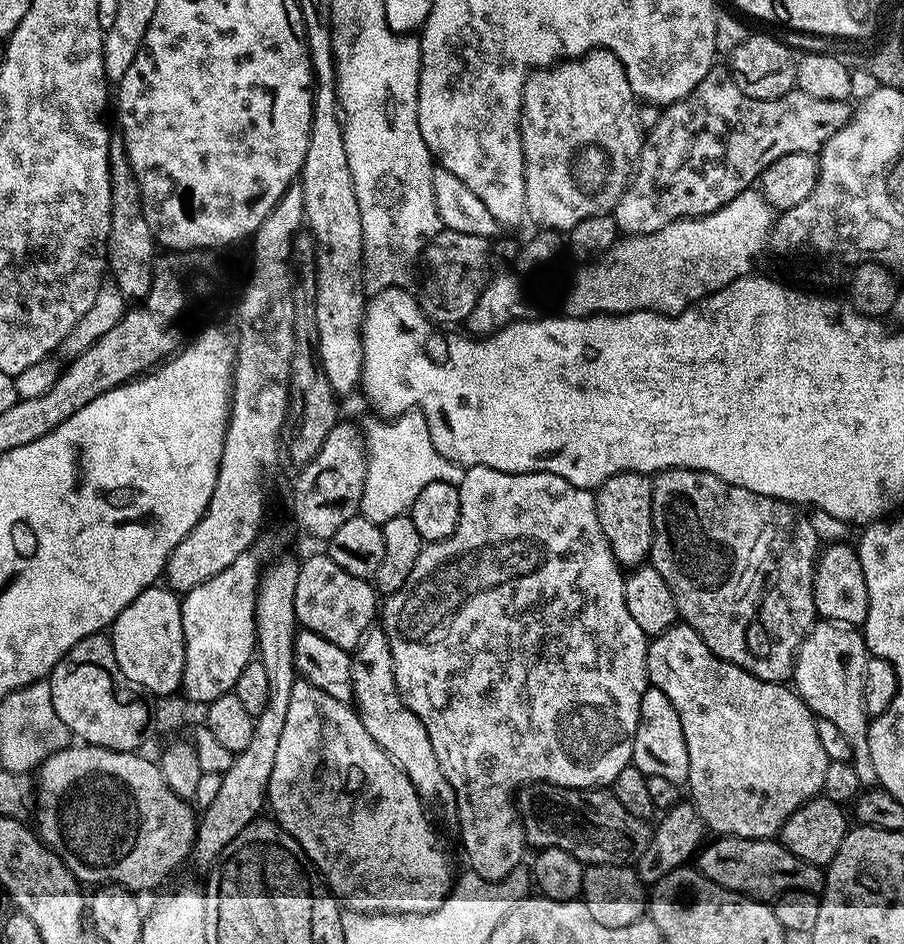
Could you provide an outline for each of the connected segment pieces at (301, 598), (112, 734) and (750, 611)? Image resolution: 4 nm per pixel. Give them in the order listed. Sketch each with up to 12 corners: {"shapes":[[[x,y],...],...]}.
{"shapes":[[[326,554],[301,563],[301,629],[354,650],[378,616],[369,581]],[[107,635],[47,677],[77,741],[136,752],[153,705]],[[709,472],[652,480],[651,567],[718,658],[792,675],[817,525]]]}

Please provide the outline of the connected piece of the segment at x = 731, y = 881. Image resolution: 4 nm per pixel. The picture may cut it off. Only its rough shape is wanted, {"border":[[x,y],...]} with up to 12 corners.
{"border":[[720,836],[695,867],[710,882],[772,902],[819,893],[825,869],[779,839]]}

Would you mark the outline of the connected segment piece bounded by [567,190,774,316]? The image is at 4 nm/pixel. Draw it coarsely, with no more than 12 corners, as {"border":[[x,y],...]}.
{"border":[[758,190],[624,236],[572,280],[574,316],[684,311],[749,275]]}

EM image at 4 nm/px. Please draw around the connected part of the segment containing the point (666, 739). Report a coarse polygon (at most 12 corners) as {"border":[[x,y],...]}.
{"border":[[640,699],[632,764],[687,785],[690,758],[674,702]]}

